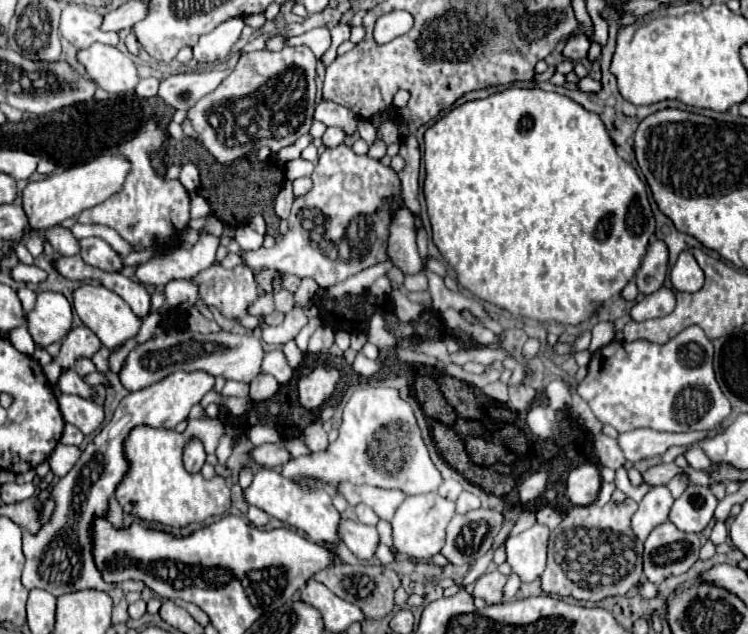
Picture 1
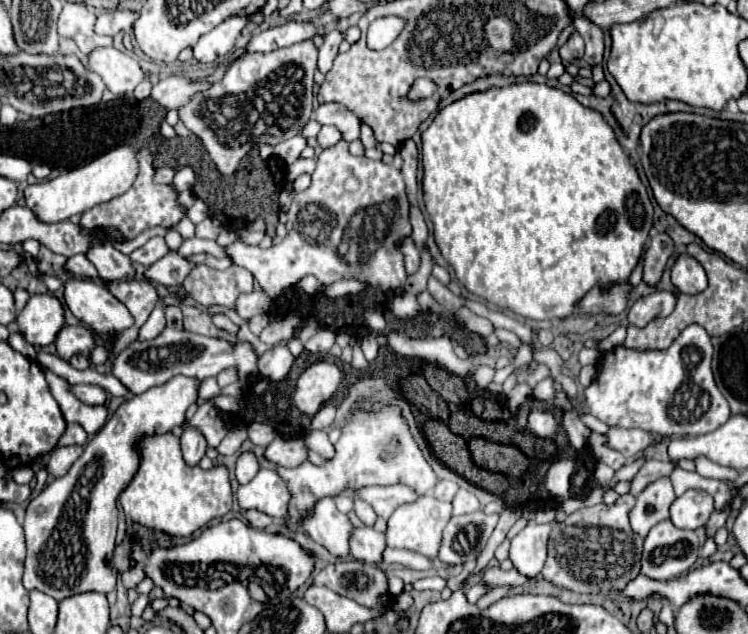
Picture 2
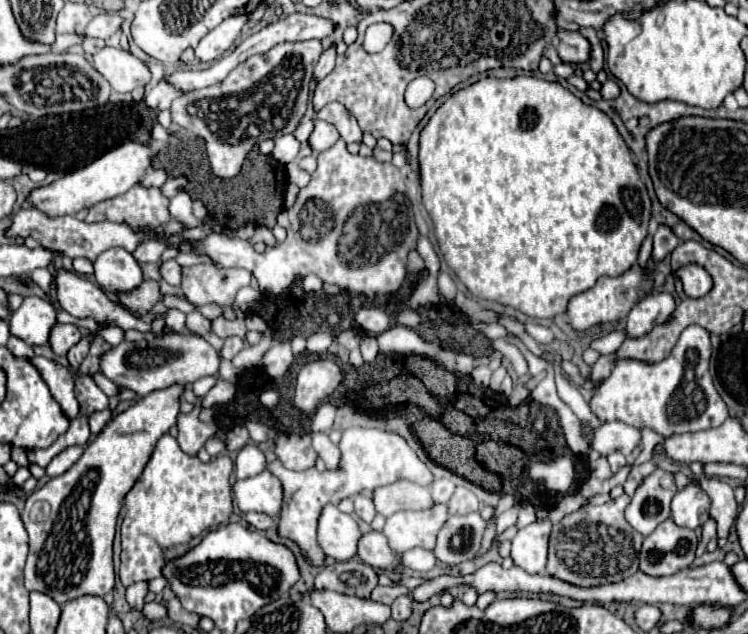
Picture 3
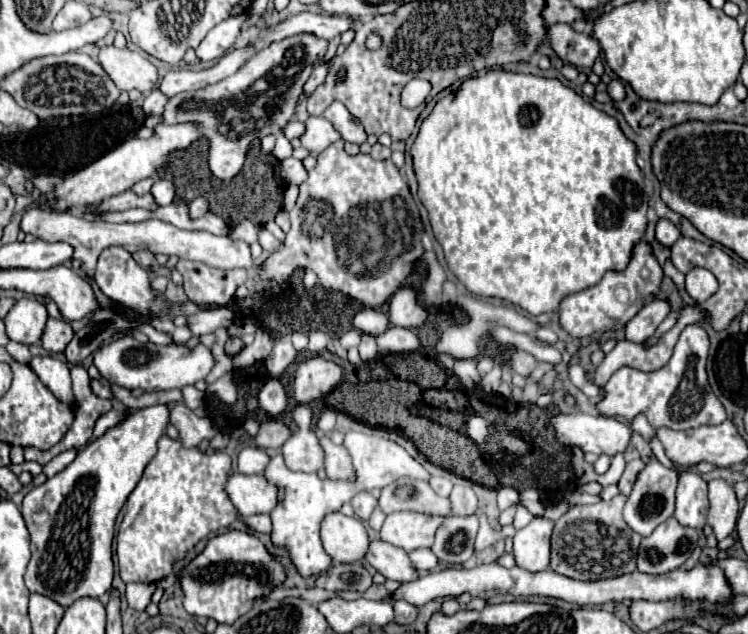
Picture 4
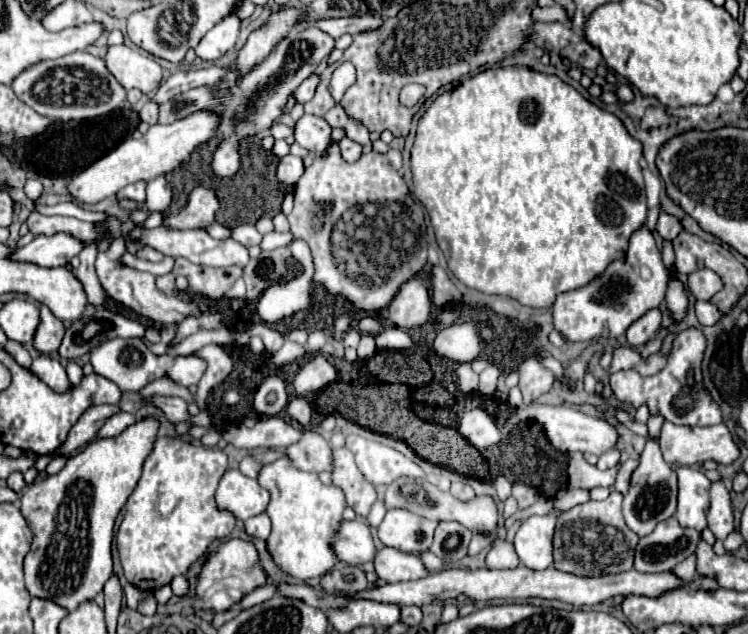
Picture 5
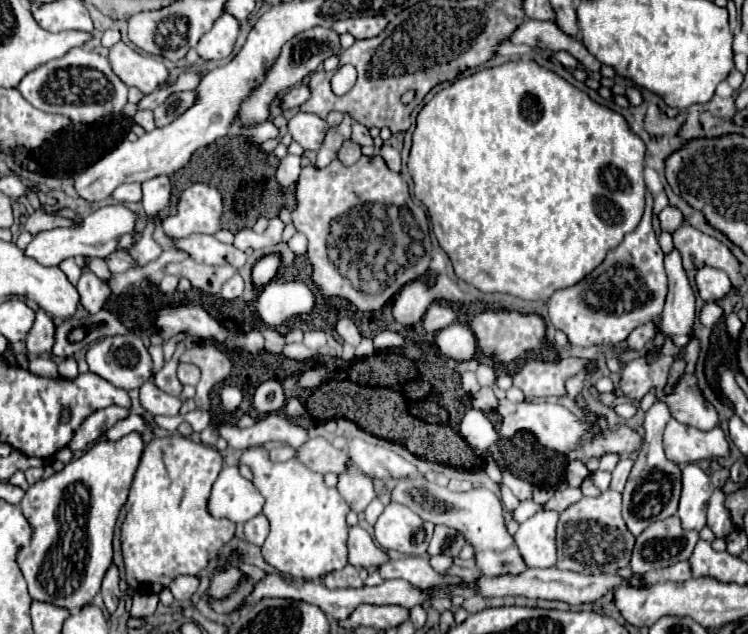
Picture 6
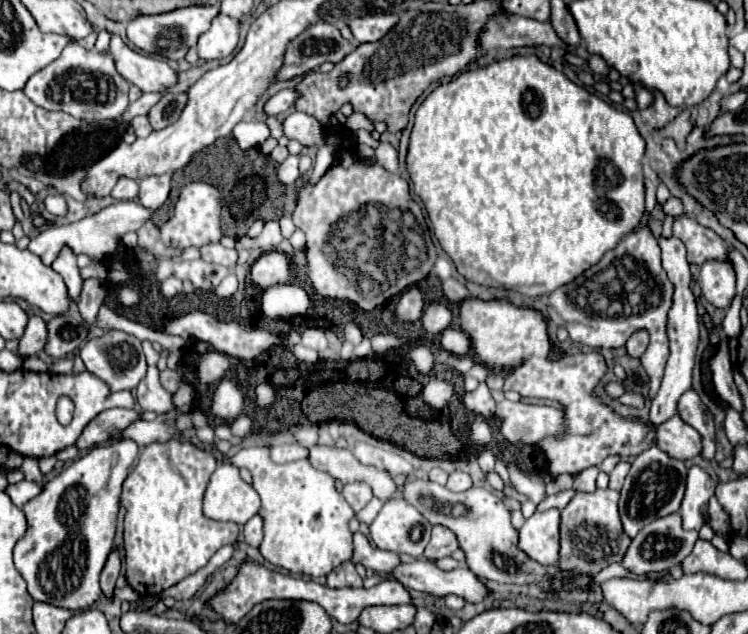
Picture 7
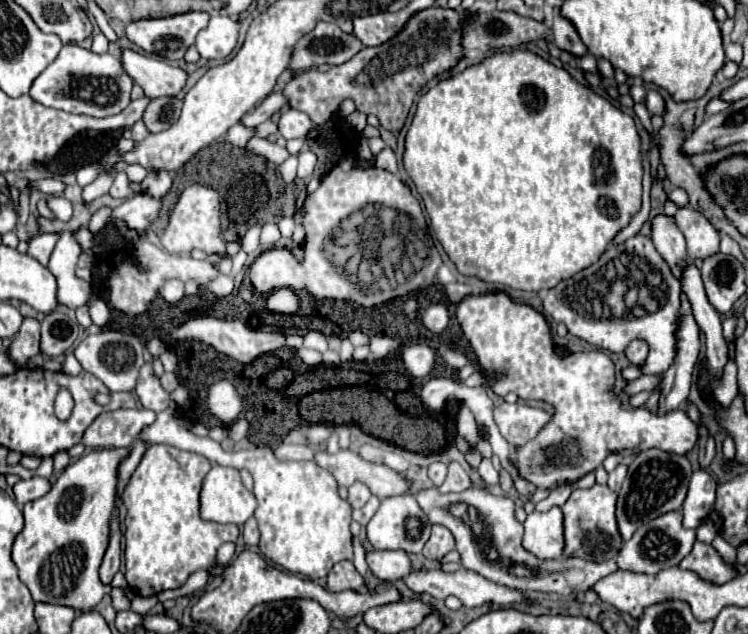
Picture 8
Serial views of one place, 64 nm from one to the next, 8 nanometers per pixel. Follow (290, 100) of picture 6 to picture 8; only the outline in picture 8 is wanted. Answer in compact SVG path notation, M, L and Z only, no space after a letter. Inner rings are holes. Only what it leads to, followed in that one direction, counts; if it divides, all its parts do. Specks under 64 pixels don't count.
M272 92L252 114L246 114L242 118L244 126L260 126L266 118L280 112L284 106L288 106L288 98L284 98L282 92Z

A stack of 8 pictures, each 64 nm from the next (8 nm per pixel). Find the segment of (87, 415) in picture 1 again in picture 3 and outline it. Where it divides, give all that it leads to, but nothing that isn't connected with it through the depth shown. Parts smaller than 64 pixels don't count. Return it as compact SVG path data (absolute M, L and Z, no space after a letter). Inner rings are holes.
M42 356L32 358L32 364L36 366L36 370L40 372L40 376L44 378L44 382L48 384L54 400L62 406L64 414L72 420L80 416L80 404L74 396L74 382L70 376L70 370L66 366L62 366L56 360L48 360ZM100 410L100 412L96 412L96 414L88 414L88 426L90 426L90 432L96 436L104 426L106 426L106 422L110 420L110 410Z

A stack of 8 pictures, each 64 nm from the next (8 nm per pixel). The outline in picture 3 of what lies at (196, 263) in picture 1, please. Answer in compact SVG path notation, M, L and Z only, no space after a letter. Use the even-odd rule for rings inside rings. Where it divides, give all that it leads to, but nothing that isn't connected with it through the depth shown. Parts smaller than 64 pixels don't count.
M166 260L162 262L162 278L172 284L172 286L180 286L182 280L182 266L176 260Z

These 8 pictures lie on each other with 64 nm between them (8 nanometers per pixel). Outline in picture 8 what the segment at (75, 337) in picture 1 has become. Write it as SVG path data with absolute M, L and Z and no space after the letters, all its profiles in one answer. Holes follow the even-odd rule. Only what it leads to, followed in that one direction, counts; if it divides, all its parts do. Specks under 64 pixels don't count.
M26 318L22 328L14 336L8 354L22 368L28 358L34 358L40 352L40 322L36 318Z

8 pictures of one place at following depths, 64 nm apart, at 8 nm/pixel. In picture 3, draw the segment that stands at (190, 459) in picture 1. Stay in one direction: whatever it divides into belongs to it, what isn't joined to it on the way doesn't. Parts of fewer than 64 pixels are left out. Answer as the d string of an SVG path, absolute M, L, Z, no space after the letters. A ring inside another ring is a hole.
M198 410L192 414L180 414L178 416L178 444L186 454L198 456L200 448L206 444L206 440L214 434L214 424L212 422L200 422L198 420Z

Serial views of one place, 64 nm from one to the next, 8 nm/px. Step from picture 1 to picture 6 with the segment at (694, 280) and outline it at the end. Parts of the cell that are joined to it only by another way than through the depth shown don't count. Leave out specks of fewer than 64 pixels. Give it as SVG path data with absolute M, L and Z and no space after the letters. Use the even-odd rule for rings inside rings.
M704 266L696 272L696 286L698 286L700 298L710 302L716 302L724 298L728 292L732 292L732 284L728 276L722 270L716 270L710 266Z

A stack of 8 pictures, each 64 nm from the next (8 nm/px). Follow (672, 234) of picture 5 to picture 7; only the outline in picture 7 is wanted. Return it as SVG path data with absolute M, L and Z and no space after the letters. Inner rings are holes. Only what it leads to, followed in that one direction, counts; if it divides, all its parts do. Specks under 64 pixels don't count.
M670 196L668 202L664 204L664 214L666 214L666 216L672 216L672 218L680 218L680 214L684 214L684 206L682 206L682 202L680 202L678 198Z

